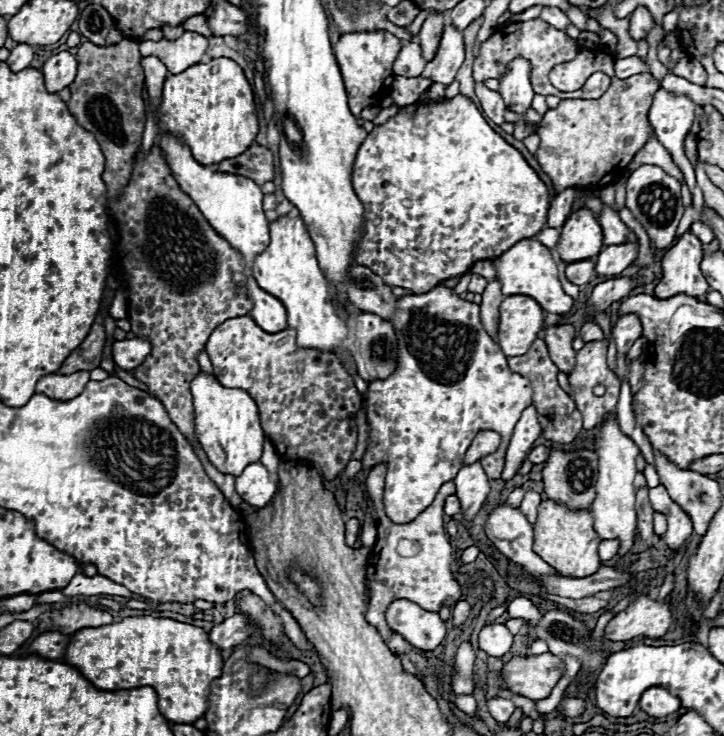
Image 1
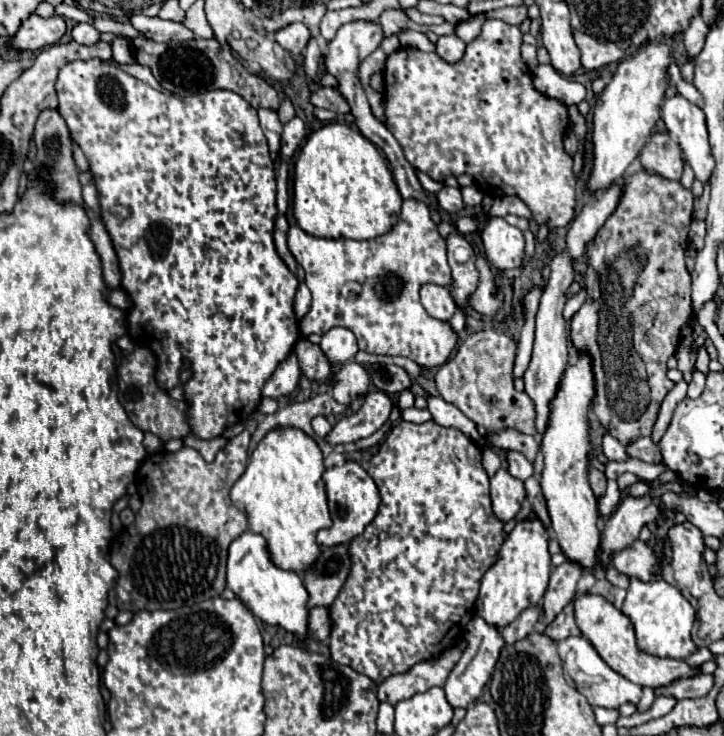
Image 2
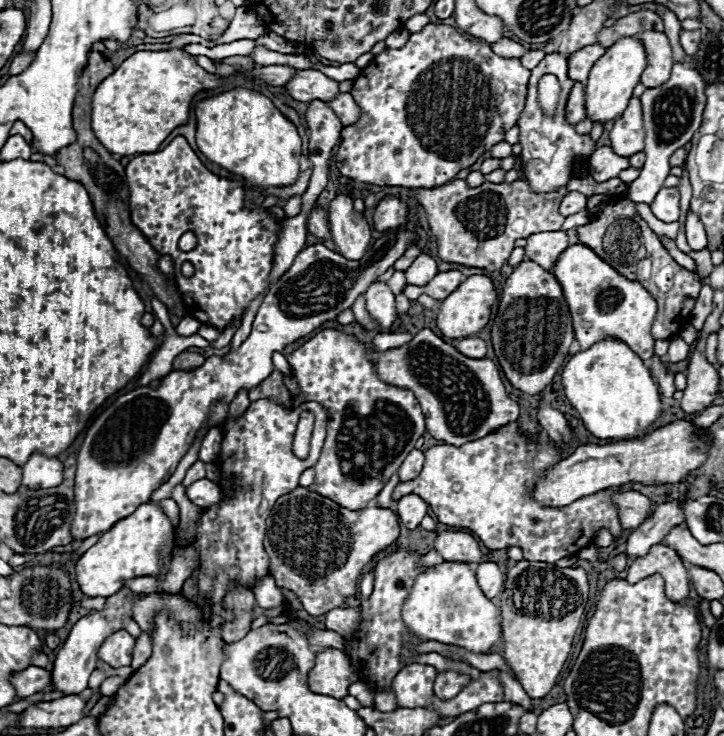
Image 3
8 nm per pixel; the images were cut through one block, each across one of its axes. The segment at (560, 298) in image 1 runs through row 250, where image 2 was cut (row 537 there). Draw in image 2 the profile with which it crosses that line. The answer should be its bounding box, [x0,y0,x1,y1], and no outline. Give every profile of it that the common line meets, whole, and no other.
[474,512,550,628]

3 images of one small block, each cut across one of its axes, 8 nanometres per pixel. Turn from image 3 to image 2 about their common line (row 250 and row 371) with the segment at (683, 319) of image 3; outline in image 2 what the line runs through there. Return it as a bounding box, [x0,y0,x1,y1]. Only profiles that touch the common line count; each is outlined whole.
[570,172,692,446]

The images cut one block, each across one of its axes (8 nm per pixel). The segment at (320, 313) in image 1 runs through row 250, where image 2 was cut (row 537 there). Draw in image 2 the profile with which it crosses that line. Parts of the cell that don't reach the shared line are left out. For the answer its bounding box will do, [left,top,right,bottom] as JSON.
[230,428,332,572]

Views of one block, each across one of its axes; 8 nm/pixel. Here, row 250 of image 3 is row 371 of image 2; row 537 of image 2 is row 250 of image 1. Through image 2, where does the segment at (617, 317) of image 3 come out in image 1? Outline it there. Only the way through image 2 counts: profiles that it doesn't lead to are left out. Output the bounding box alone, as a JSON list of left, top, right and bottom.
[558,208,602,264]

